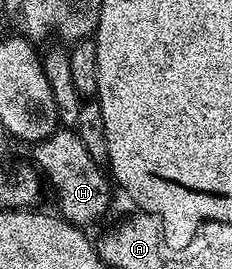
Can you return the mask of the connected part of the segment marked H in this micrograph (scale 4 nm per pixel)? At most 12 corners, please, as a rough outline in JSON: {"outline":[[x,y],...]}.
{"outline":[[60,128],[33,160],[60,217],[83,228],[112,186],[76,131]]}

